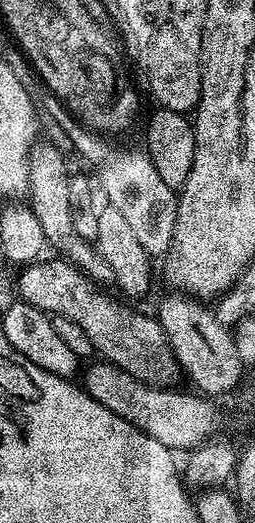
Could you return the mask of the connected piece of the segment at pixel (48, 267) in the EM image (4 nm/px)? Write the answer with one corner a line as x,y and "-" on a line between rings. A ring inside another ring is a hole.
40,259
20,268
17,277
18,300
37,307
51,317
73,319
77,327
85,330
85,335
93,342
96,354
102,360
110,361
118,369
133,375
138,381
154,383
163,387
174,373
180,372
179,362
167,345
165,331
154,316
134,313
123,309
113,298
102,293
100,286
69,261

